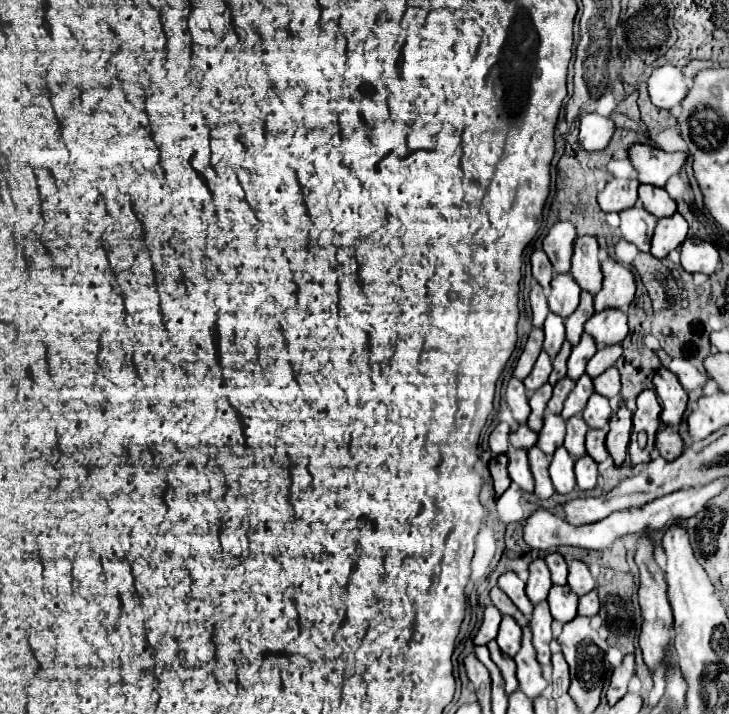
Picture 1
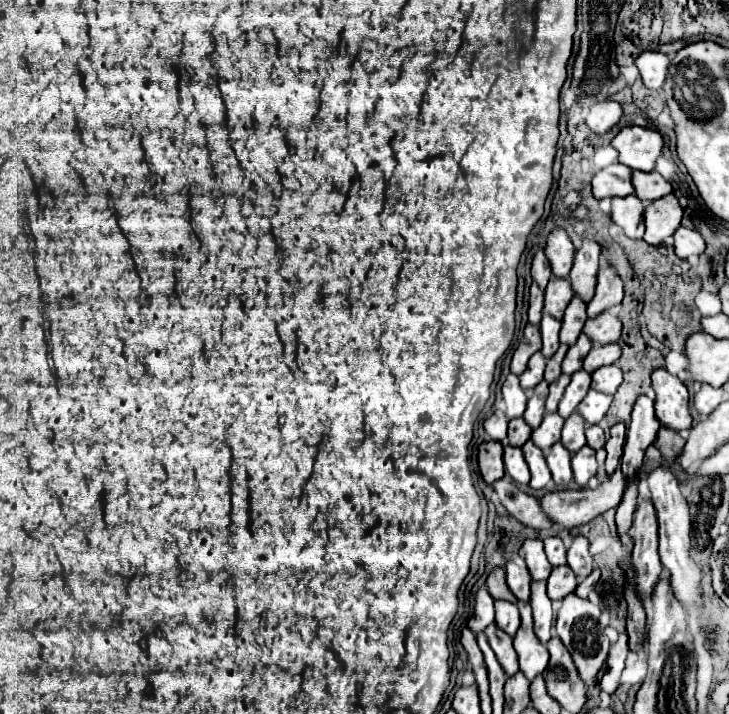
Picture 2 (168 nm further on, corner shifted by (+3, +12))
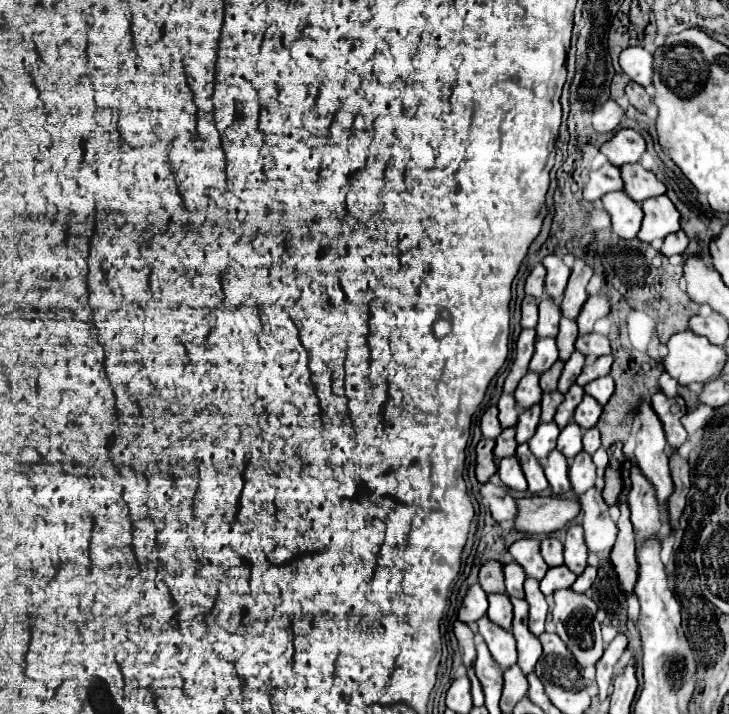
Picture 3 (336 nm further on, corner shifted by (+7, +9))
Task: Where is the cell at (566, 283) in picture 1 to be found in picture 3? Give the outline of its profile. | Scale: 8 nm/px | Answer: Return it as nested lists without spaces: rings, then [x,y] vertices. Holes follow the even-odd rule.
[[[546,297],[540,305],[540,319],[538,319],[538,325],[536,325],[536,337],[556,337],[558,335],[558,323],[560,323],[560,307],[550,299]]]

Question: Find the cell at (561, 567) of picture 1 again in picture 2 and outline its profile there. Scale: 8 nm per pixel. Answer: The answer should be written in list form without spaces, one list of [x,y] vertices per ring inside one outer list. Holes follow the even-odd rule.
[[[558,536],[546,538],[544,548],[546,548],[546,556],[548,556],[552,566],[564,566],[566,564],[566,548]]]

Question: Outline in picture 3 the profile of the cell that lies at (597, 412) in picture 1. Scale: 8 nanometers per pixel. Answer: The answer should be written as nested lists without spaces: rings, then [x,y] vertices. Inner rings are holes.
[[[584,395],[582,403],[574,411],[574,421],[586,431],[586,429],[592,429],[596,425],[600,415],[602,415],[602,405],[594,397]]]

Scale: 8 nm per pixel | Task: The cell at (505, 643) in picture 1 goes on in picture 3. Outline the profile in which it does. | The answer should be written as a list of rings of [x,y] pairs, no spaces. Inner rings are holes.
[[[488,595],[488,617],[504,627],[504,629],[510,629],[512,627],[512,603],[510,603],[510,597],[508,595]]]

